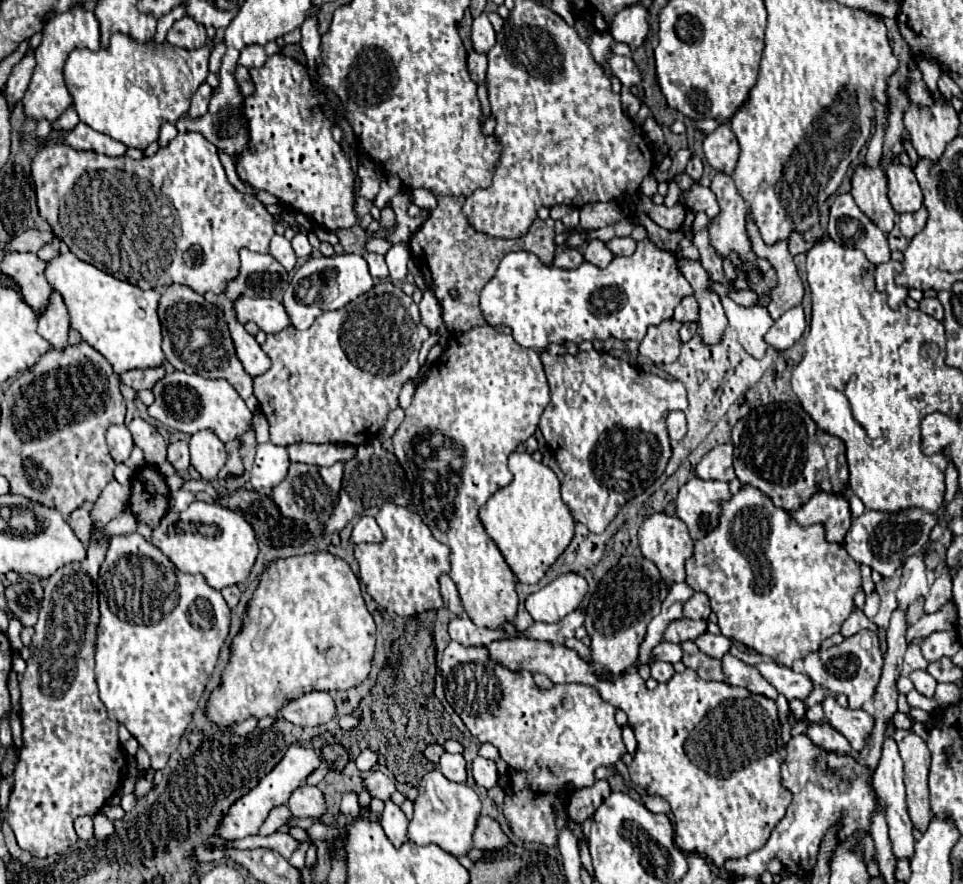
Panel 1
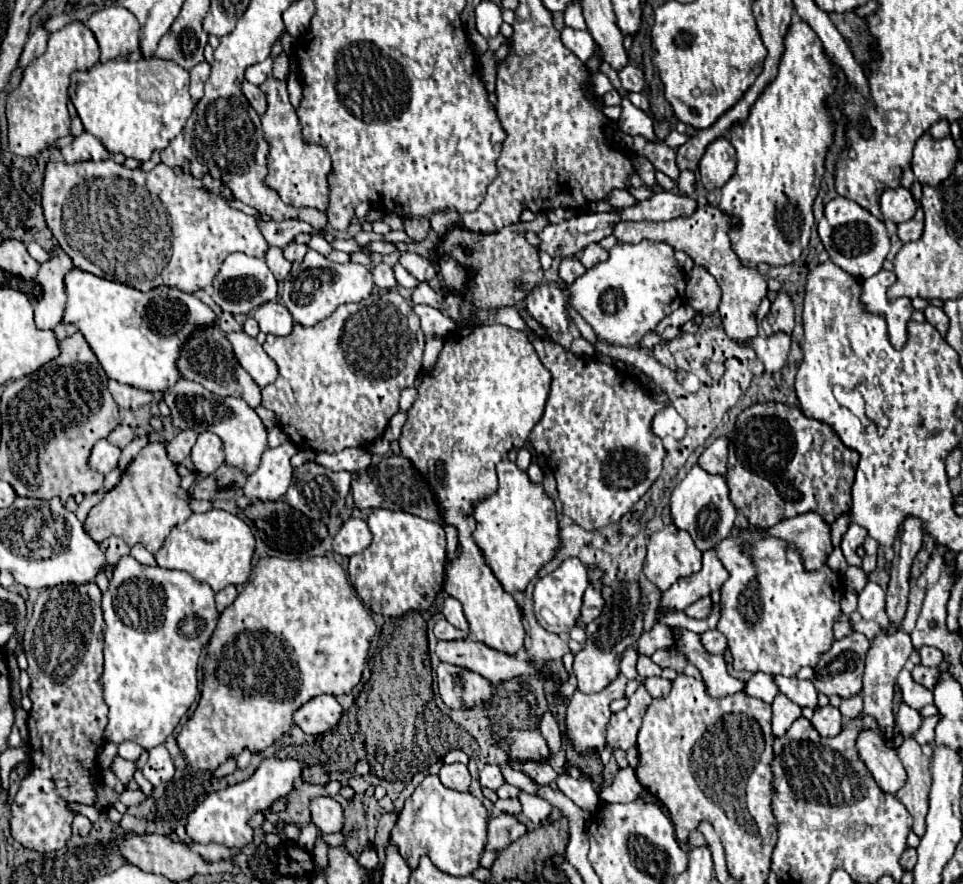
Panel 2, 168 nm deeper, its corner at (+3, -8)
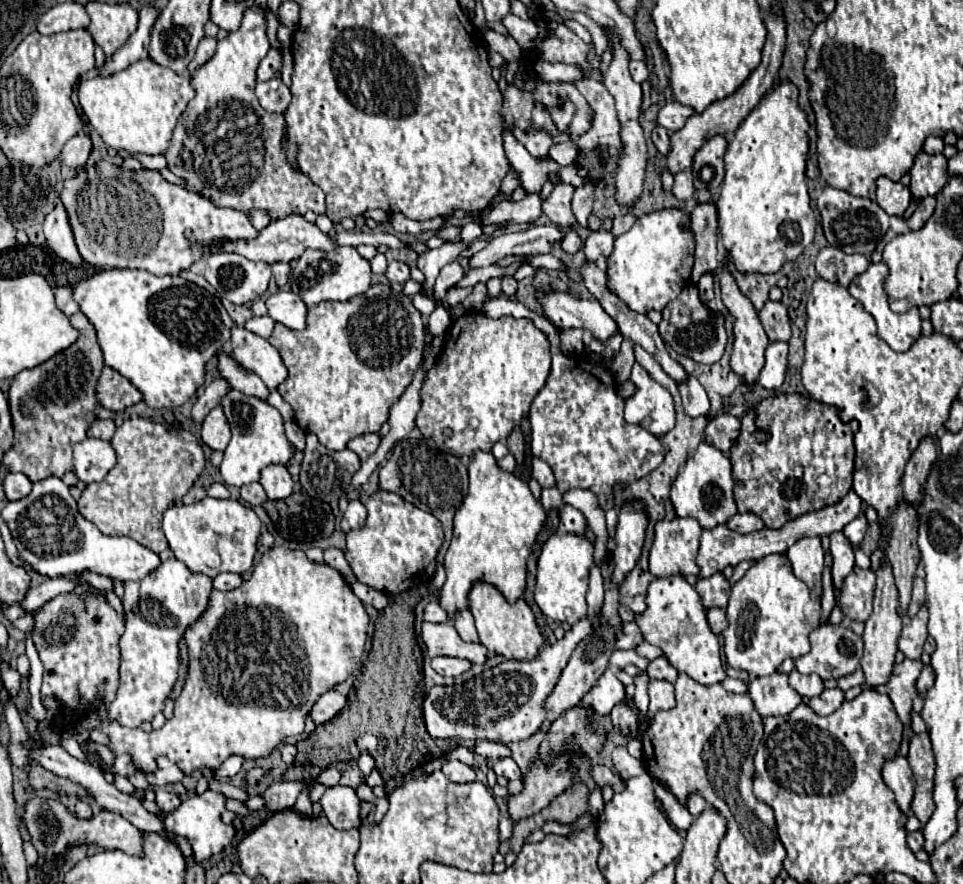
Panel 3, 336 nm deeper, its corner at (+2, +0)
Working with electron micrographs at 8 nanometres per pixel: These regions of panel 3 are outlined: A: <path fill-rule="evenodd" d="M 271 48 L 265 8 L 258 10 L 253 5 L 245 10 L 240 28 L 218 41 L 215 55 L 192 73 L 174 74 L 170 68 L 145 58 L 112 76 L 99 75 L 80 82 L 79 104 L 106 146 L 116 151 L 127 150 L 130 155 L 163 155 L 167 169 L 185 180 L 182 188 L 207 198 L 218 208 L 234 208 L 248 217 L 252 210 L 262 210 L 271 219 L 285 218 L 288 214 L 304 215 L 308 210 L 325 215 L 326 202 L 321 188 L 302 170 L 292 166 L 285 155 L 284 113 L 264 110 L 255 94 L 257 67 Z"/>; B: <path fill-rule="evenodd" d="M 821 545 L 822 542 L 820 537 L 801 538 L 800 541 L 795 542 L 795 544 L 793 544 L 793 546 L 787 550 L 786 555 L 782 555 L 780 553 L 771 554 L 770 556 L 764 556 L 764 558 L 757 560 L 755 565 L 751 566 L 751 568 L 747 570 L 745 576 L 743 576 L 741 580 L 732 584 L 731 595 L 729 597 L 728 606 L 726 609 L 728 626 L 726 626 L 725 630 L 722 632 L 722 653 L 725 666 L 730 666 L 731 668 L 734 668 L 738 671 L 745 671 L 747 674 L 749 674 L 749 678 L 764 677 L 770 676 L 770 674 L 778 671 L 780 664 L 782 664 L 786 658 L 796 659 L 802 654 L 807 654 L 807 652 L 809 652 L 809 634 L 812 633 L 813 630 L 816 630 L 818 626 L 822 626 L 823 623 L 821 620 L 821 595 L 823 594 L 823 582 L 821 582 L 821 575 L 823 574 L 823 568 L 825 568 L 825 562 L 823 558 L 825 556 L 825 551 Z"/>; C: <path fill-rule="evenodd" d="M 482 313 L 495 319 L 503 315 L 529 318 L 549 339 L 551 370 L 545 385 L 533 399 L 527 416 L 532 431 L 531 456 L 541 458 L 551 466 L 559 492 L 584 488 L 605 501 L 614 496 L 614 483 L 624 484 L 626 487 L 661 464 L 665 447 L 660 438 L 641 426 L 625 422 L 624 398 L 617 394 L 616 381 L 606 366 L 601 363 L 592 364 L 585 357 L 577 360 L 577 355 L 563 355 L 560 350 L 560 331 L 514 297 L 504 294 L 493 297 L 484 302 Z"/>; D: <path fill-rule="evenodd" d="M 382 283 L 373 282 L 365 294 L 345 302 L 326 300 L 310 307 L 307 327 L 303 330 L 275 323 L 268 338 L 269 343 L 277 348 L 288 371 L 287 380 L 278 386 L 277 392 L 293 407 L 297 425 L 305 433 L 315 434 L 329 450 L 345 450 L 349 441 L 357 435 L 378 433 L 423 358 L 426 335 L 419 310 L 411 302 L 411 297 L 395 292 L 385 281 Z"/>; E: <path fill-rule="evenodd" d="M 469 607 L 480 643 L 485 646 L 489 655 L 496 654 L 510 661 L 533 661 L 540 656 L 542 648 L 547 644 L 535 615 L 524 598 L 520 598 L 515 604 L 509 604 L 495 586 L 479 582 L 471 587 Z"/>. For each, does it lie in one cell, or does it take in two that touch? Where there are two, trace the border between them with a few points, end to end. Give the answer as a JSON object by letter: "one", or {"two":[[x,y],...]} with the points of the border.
{"A":{"two":[[189,74],[189,83],[194,95],[186,103],[186,108],[178,117],[164,154]]},"B":{"two":[[786,555],[785,557],[792,572],[806,585],[809,595],[813,599],[820,599]]},"C":"one","D":"one","E":"one"}

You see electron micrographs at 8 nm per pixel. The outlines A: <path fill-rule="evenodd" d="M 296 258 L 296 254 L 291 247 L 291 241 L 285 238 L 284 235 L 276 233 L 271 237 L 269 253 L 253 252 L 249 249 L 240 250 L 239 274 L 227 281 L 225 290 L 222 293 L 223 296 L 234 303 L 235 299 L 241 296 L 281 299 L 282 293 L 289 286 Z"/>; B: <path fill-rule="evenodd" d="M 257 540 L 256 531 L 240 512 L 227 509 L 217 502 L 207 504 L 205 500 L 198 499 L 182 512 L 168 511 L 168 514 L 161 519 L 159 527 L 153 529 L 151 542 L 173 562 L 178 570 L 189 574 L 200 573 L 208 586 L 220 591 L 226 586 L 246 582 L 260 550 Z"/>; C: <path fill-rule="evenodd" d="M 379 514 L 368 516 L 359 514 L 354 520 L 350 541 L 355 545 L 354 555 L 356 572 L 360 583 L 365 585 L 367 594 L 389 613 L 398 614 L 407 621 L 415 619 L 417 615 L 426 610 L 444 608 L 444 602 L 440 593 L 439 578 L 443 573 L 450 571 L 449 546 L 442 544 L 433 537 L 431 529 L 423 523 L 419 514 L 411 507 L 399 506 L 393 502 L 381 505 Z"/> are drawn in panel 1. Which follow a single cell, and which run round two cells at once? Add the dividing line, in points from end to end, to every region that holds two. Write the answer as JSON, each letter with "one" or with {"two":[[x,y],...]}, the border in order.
{"A":{"two":[[268,253],[279,263],[290,274]]},"B":"one","C":{"two":[[375,518],[382,534],[382,539],[377,542],[362,542],[355,545]]}}

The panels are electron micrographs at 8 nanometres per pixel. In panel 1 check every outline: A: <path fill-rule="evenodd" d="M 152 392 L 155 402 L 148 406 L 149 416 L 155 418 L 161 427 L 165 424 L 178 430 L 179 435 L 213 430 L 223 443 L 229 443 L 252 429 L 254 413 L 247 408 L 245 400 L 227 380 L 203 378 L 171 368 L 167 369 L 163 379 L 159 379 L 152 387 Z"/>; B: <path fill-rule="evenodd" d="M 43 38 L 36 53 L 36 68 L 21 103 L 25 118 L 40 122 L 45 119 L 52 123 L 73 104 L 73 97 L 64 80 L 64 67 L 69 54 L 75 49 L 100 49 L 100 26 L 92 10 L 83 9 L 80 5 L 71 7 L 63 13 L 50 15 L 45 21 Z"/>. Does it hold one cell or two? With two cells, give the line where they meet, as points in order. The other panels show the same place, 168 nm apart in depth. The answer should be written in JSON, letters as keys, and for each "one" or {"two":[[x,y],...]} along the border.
{"A":"one","B":"one"}

